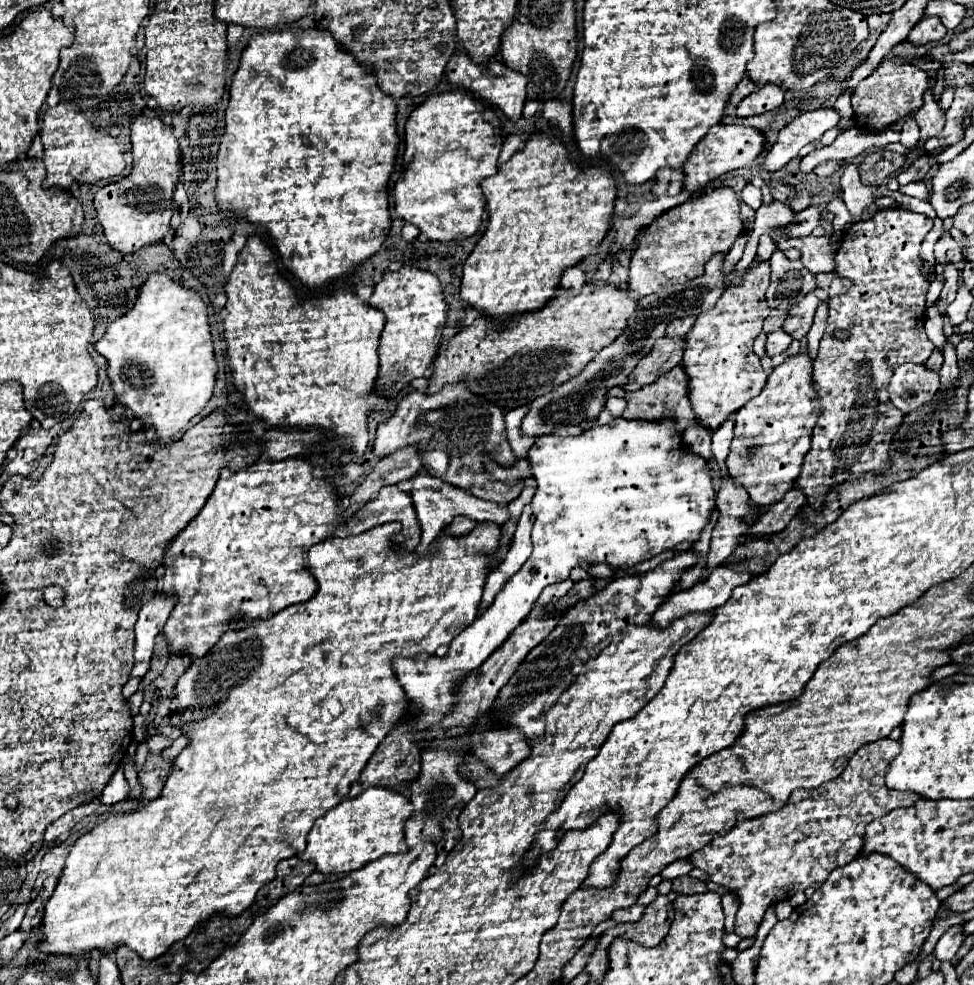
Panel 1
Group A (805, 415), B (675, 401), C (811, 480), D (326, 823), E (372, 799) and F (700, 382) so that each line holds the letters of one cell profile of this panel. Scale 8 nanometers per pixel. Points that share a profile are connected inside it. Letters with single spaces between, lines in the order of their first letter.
A
B
C
D E
F

